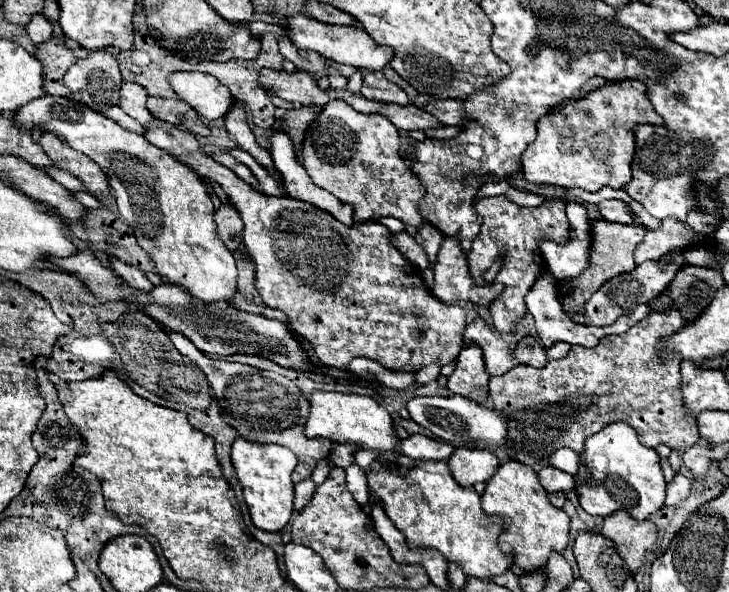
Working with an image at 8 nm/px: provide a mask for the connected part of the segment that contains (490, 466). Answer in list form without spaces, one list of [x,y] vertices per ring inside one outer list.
[[[457,447],[447,461],[453,479],[459,485],[475,485],[477,481],[487,481],[499,467],[499,459],[489,449],[467,449]]]

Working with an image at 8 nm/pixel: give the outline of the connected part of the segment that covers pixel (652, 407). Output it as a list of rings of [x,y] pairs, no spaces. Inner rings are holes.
[[[671,301],[665,311],[651,311],[643,321],[633,325],[623,335],[609,335],[599,341],[597,347],[573,345],[569,355],[563,359],[549,359],[543,369],[535,369],[529,365],[517,365],[505,375],[489,379],[489,395],[495,403],[495,409],[507,411],[509,419],[509,441],[515,449],[523,449],[538,460],[548,460],[556,449],[569,447],[577,455],[583,453],[583,441],[601,431],[605,425],[613,421],[623,421],[631,425],[639,439],[646,447],[667,445],[671,449],[687,451],[691,445],[699,441],[699,433],[695,429],[695,417],[683,413],[683,397],[681,397],[681,377],[679,377],[679,357],[669,357],[667,361],[659,355],[659,339],[675,333],[683,325],[683,317],[677,309],[677,303]],[[605,397],[617,397],[615,403],[609,403]]]

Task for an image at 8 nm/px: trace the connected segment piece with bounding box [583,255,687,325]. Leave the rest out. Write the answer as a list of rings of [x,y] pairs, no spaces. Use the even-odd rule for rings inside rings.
[[[683,255],[675,257],[673,265],[667,267],[667,269],[659,269],[657,263],[645,261],[643,265],[637,265],[635,271],[623,273],[623,275],[617,275],[617,277],[609,279],[607,283],[603,283],[603,285],[599,287],[599,291],[595,291],[595,293],[591,295],[589,301],[585,301],[583,313],[585,313],[585,317],[587,317],[587,323],[589,323],[589,325],[611,325],[611,323],[613,323],[615,319],[619,319],[621,315],[631,313],[637,305],[649,303],[649,301],[655,299],[663,289],[669,287],[669,283],[673,281],[673,277],[675,277],[675,273],[677,273],[677,269],[679,269],[681,265],[687,265],[687,261],[685,261]]]

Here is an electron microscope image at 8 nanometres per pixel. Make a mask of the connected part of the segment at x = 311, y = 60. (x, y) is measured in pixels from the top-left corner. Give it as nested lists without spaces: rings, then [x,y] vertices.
[[[289,37],[279,39],[279,51],[285,59],[289,59],[301,71],[321,71],[327,65],[327,61],[323,57],[319,57],[317,53],[303,51],[303,49],[297,49],[295,45],[291,45]]]

